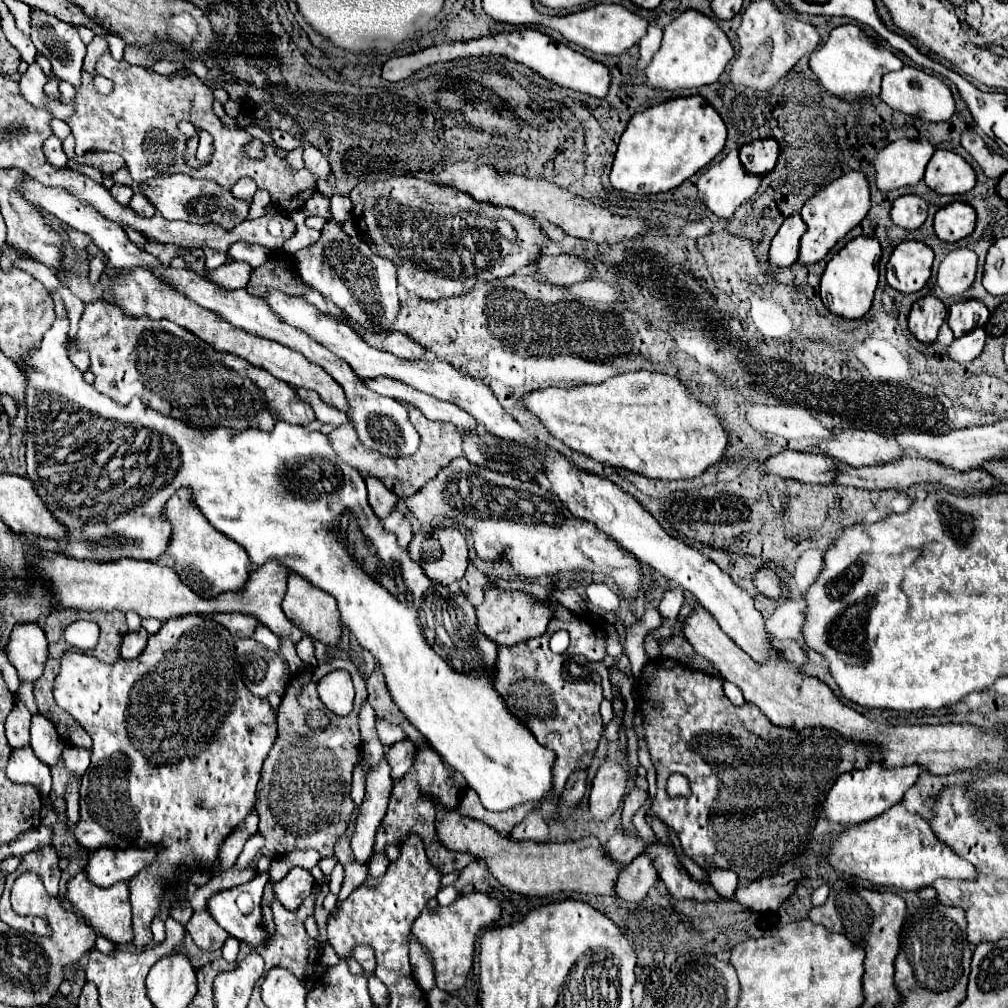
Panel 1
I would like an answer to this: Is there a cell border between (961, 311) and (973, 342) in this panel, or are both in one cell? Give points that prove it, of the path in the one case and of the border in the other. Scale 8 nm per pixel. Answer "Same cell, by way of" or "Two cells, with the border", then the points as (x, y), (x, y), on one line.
Two cells, with the border (956, 339), (964, 337), (964, 334), (968, 334), (968, 332), (972, 332), (972, 330), (976, 330), (976, 328), (983, 327)

